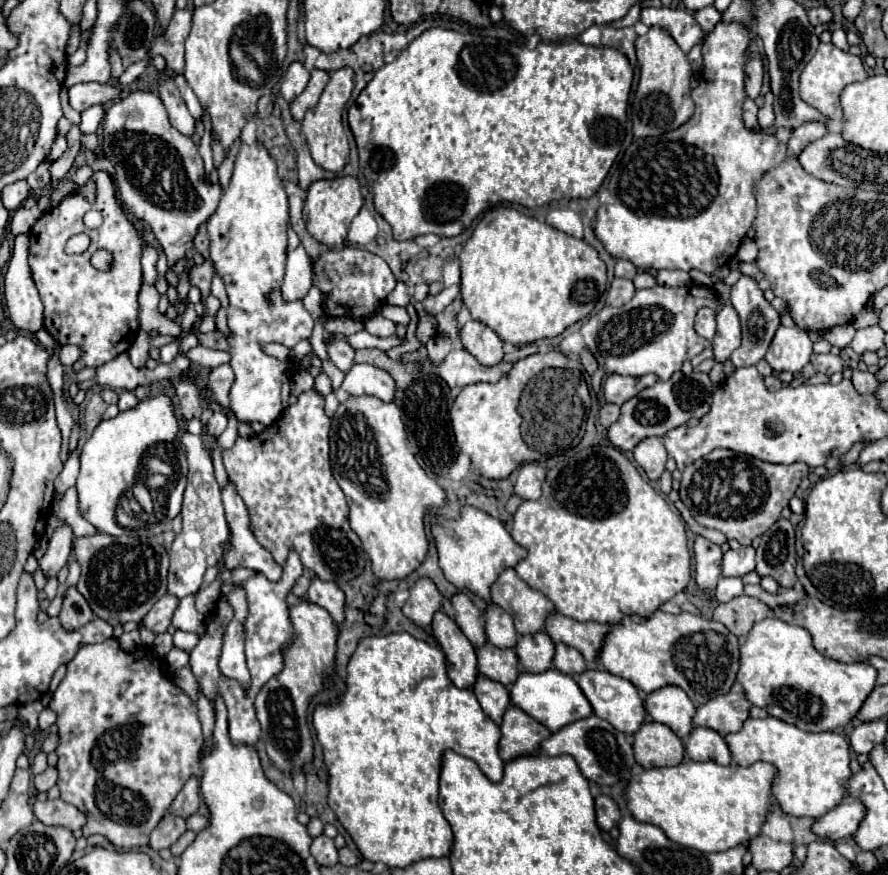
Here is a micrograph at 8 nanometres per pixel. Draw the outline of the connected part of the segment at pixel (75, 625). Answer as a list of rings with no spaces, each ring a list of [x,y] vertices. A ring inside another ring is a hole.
[[[68,587],[58,619],[66,631],[78,631],[80,627],[84,627],[84,623],[90,623],[94,619],[90,605],[76,587]]]

